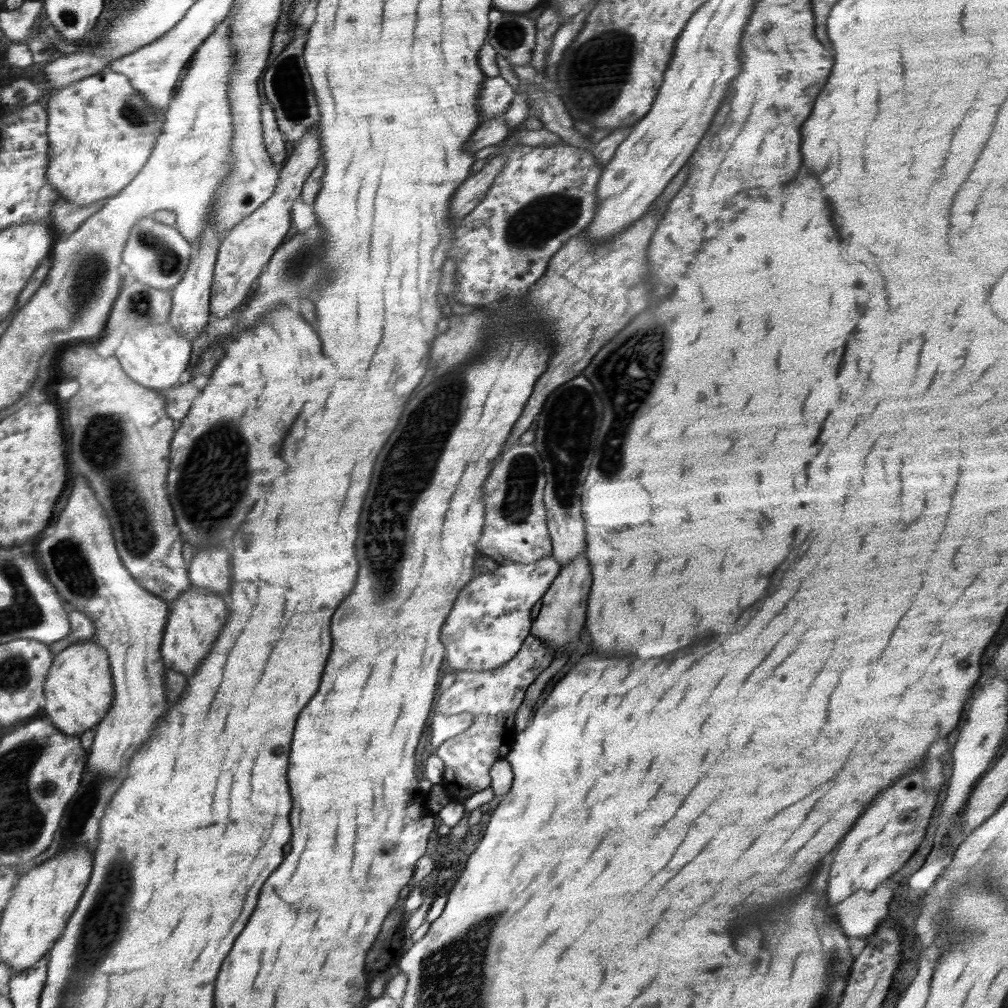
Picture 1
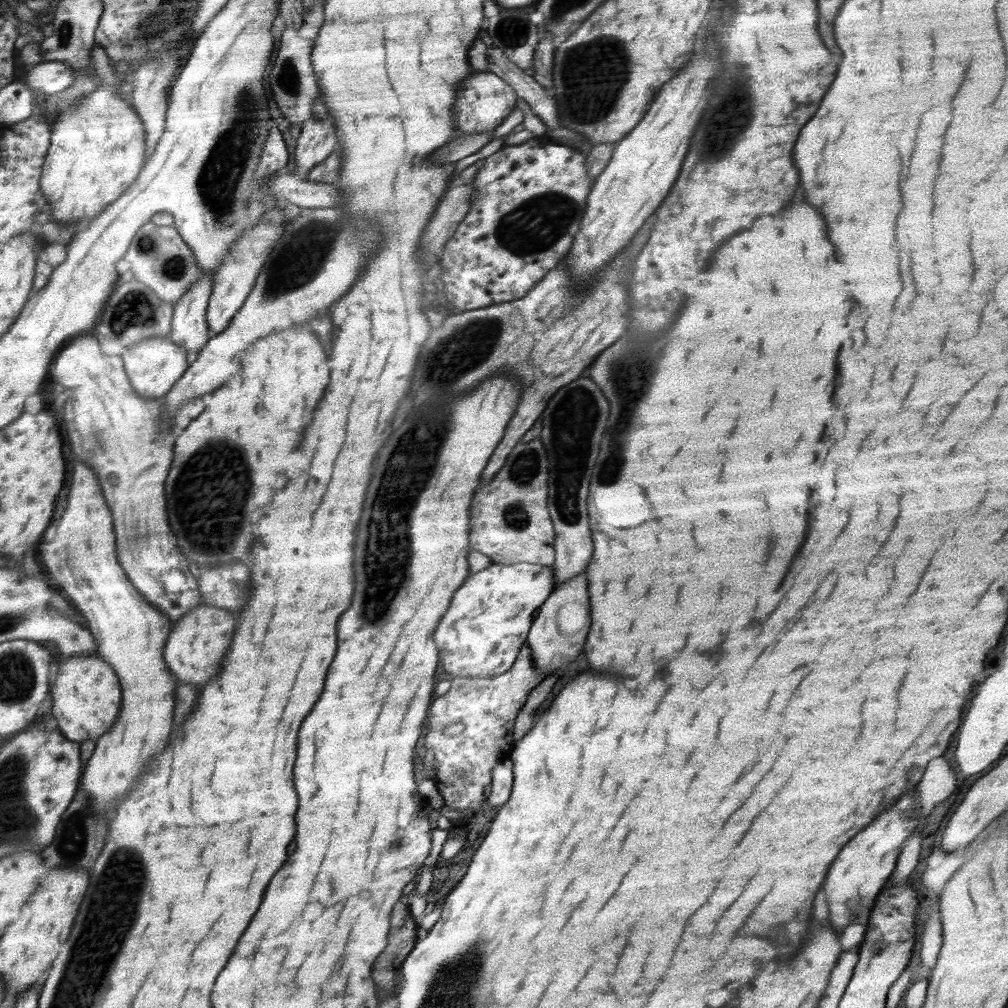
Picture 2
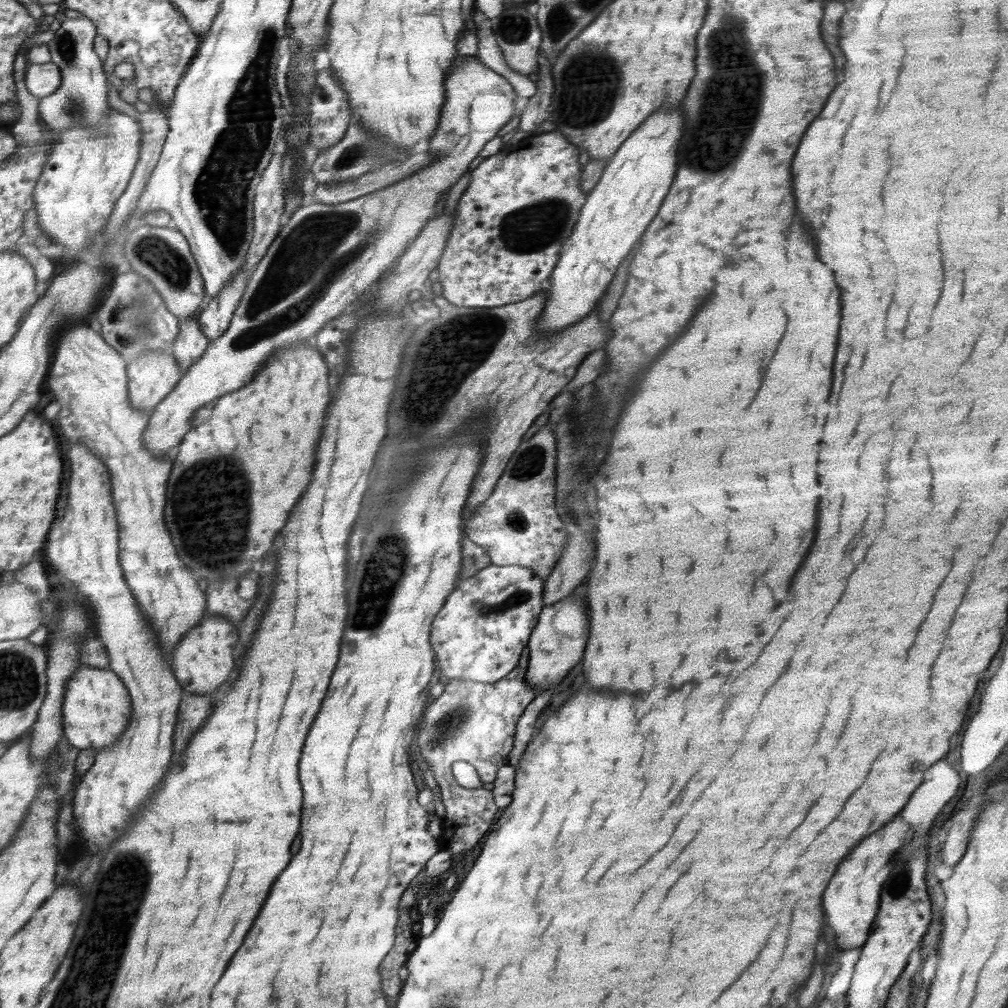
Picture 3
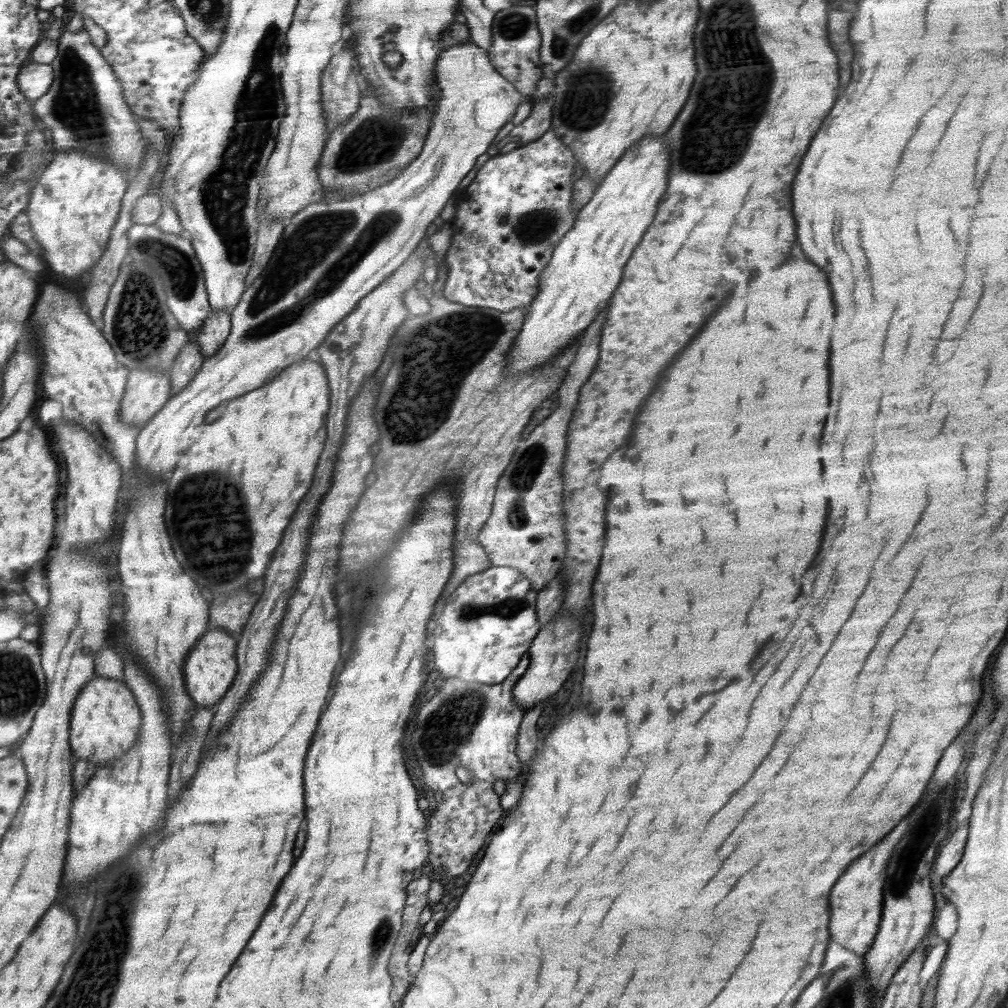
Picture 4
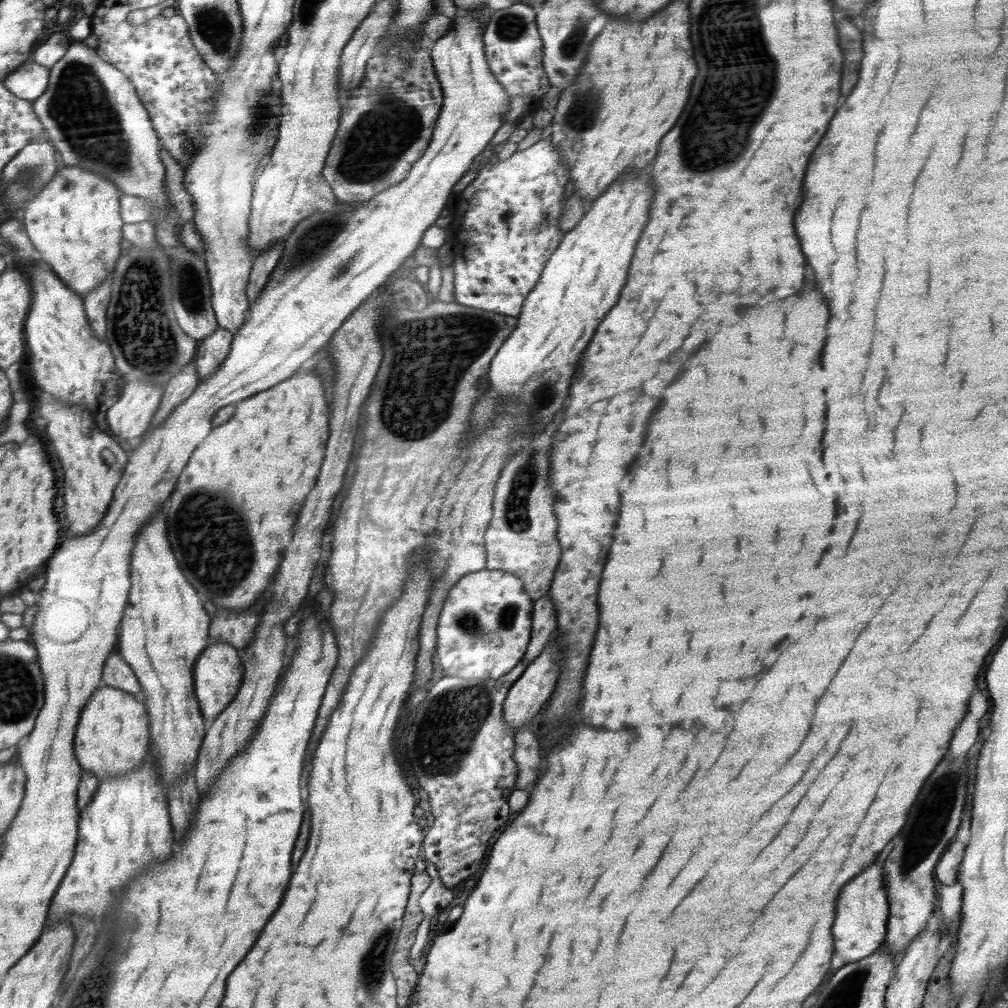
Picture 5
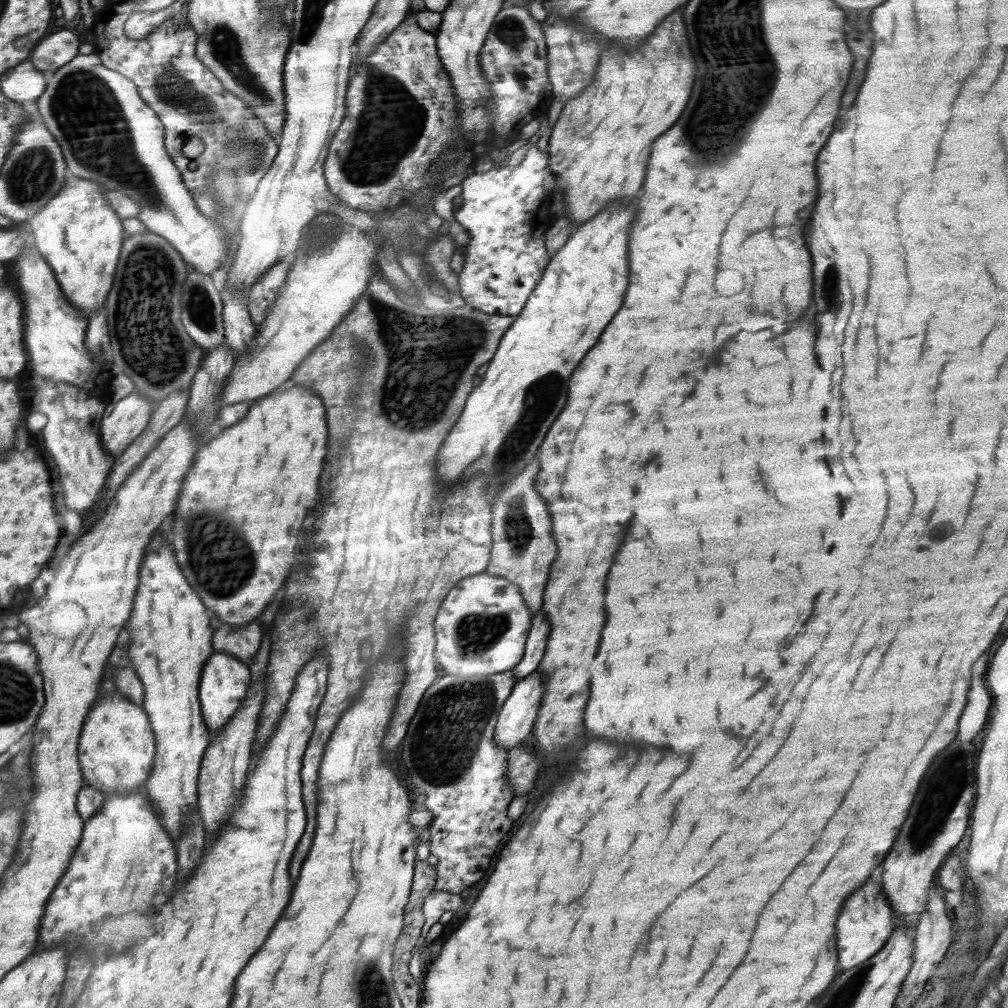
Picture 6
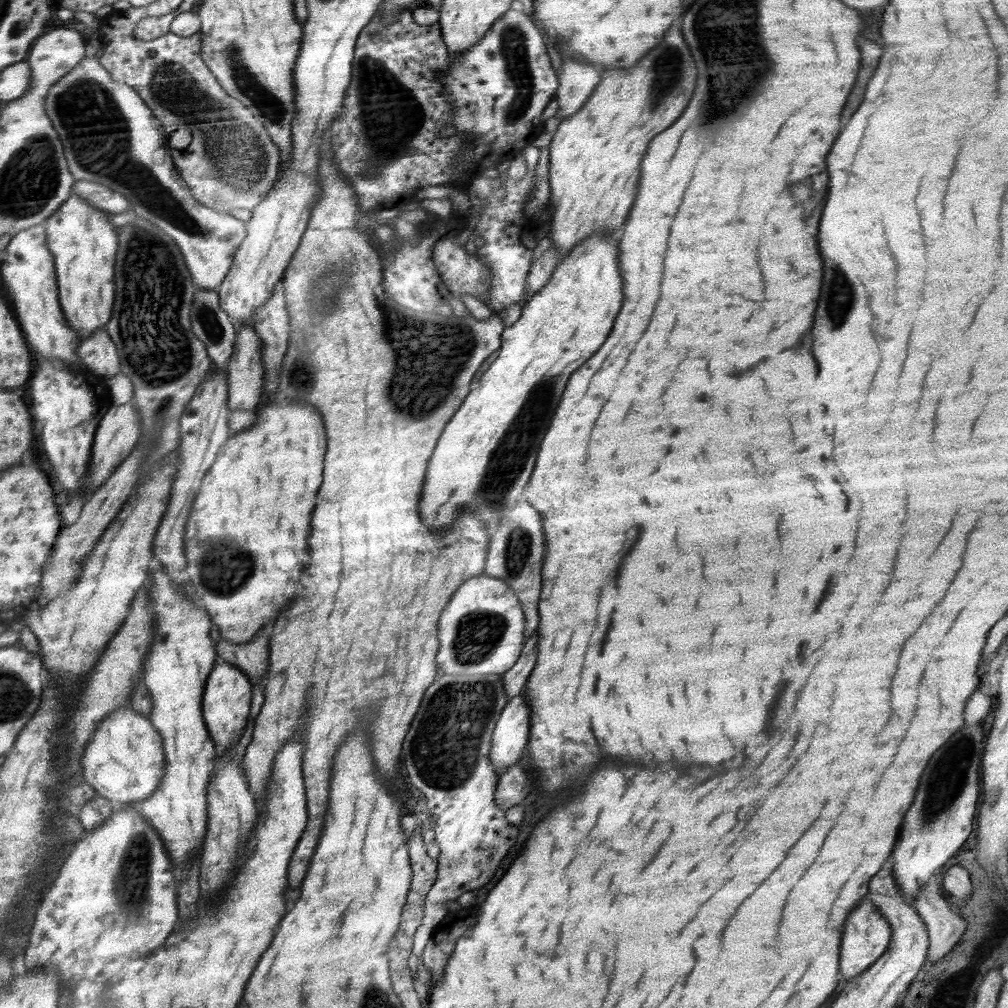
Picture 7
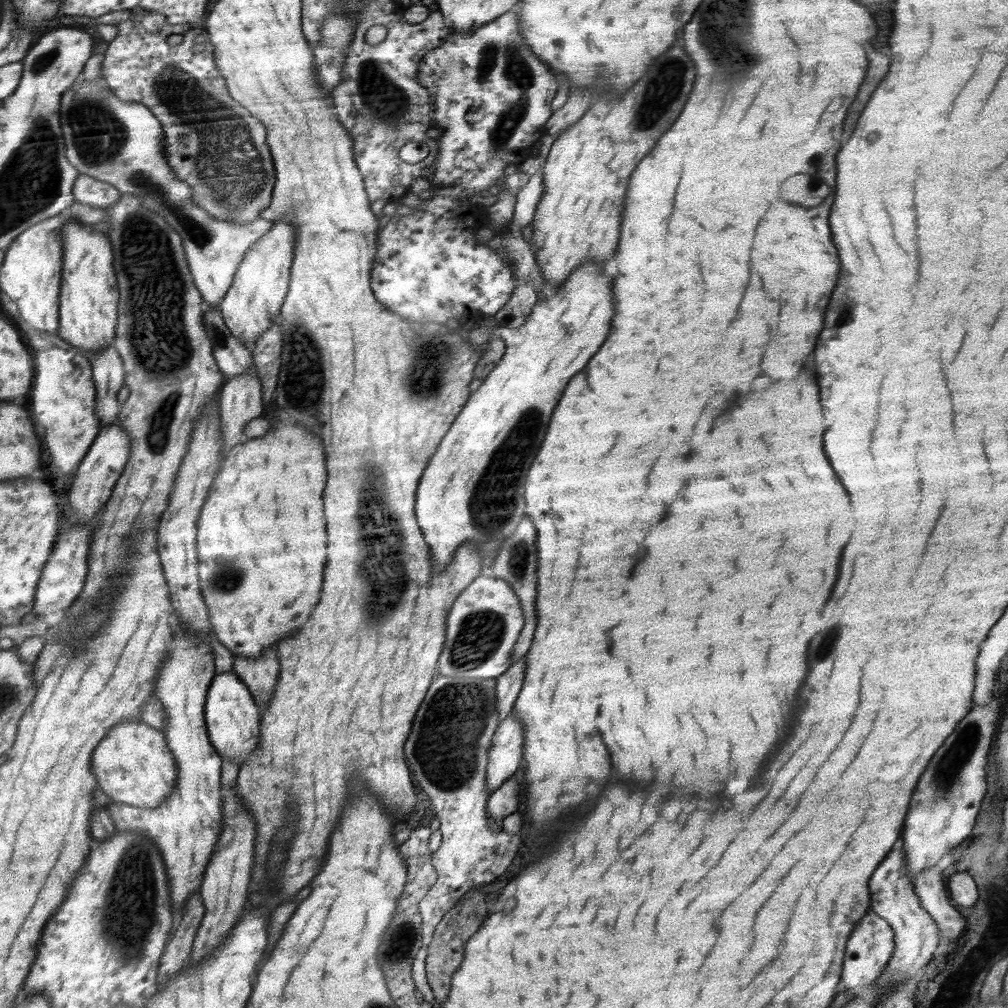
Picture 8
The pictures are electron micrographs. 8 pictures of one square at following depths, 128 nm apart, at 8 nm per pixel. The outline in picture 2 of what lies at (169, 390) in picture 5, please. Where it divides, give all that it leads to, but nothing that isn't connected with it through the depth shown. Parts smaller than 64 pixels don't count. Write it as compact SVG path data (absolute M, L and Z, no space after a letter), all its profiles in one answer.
M201 274L197 281L174 304L169 339L186 349L191 365L209 339L206 309L212 292L213 276Z

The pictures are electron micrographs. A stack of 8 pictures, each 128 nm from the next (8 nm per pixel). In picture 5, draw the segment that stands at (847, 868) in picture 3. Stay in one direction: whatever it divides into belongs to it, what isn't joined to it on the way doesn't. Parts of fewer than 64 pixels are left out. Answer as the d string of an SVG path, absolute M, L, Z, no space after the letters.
M890 846L884 848L884 852L876 858L870 870L864 870L856 878L852 878L844 888L842 888L842 898L838 902L836 910L836 922L834 930L840 932L840 940L834 940L836 950L848 950L848 962L845 964L865 959L874 954L884 945L887 933L887 920L889 919L889 904L884 883L882 882L882 866L890 854Z

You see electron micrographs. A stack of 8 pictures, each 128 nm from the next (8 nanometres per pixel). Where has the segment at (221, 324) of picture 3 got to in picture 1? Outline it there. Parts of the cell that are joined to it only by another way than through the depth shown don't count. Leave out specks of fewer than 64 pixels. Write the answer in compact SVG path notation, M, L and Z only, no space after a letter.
M319 128L310 129L295 146L292 155L279 167L279 181L274 194L251 215L243 218L222 240L213 270L213 283L209 312L218 318L226 318L254 289L257 277L264 270L271 256L283 243L291 221L291 208L301 196L304 181L321 159Z

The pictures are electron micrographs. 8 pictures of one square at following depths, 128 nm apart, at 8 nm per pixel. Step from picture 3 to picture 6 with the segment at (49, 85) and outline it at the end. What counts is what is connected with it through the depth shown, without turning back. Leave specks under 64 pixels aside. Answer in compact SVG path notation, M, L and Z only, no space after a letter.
M21 62L1 78L1 90L16 102L37 100L48 86L48 76L33 65Z

